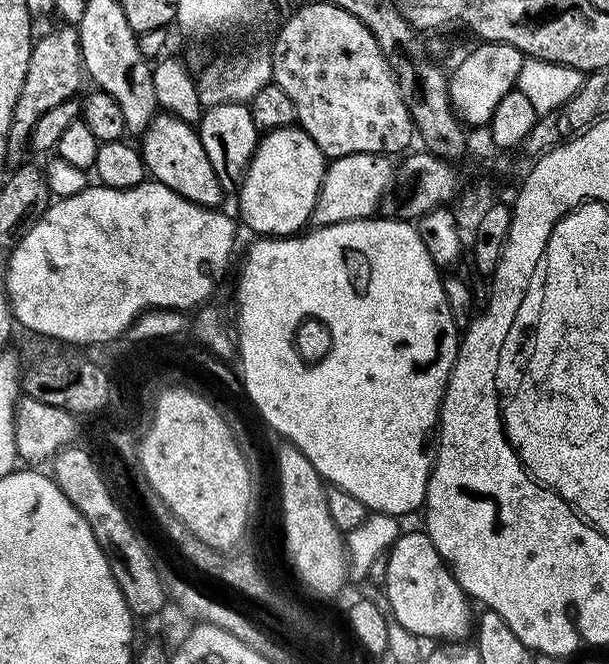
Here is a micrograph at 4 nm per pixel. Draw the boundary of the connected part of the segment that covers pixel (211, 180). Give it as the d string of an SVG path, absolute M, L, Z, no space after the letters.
M157 114L144 131L142 143L144 165L153 181L165 184L198 207L221 207L220 199L225 199L225 190L218 182L218 174L214 174L214 166L210 166L210 158L206 158L199 131L193 125L180 121L176 116Z

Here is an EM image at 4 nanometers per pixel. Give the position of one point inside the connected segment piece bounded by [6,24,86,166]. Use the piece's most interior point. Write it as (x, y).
(56, 69)

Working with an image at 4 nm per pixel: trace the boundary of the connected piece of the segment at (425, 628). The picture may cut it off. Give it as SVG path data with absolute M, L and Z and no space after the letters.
M401 531L387 553L389 565L386 566L382 587L388 591L388 604L392 607L390 616L395 623L425 641L440 640L443 636L448 640L460 640L467 632L469 635L473 631L474 612L472 616L470 597L452 576L452 569L438 554L427 532Z

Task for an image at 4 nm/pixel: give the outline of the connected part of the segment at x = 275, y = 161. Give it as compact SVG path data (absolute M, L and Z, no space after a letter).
M298 126L279 128L273 132L263 133L260 143L248 167L248 173L239 186L240 216L250 231L264 238L283 238L299 233L312 219L312 211L322 186L322 178L326 167L326 158L318 146L314 146L314 138L306 135Z

